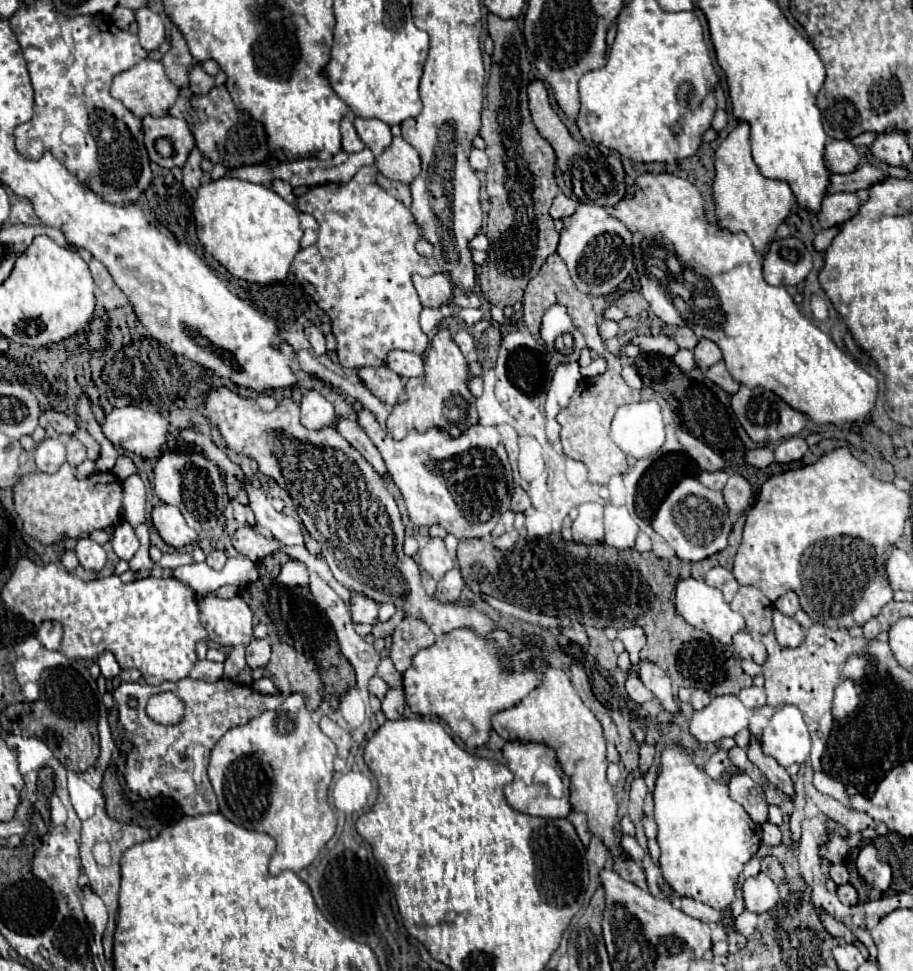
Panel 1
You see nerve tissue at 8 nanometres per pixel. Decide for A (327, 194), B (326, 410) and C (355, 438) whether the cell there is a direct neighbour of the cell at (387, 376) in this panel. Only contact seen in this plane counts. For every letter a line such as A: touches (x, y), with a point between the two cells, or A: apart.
A: touches (370, 365)
B: apart
C: apart

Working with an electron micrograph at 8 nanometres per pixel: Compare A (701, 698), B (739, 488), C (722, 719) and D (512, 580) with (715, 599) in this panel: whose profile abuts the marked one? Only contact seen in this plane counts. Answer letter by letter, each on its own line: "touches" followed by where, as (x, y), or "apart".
A: apart
B: apart
C: apart
D: touches (691, 624)

